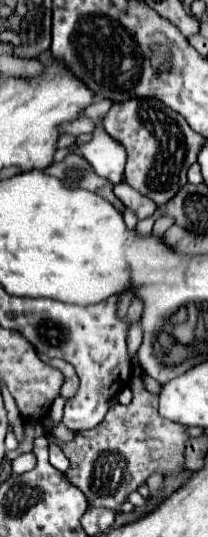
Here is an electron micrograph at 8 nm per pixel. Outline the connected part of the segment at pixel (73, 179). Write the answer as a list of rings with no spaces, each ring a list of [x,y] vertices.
[[[68,154],[62,162],[56,162],[44,170],[50,176],[60,178],[68,188],[84,188],[90,190],[102,198],[106,198],[112,206],[116,206],[120,212],[124,210],[122,202],[112,194],[112,184],[106,178],[100,178],[94,174],[90,164],[80,154]]]

